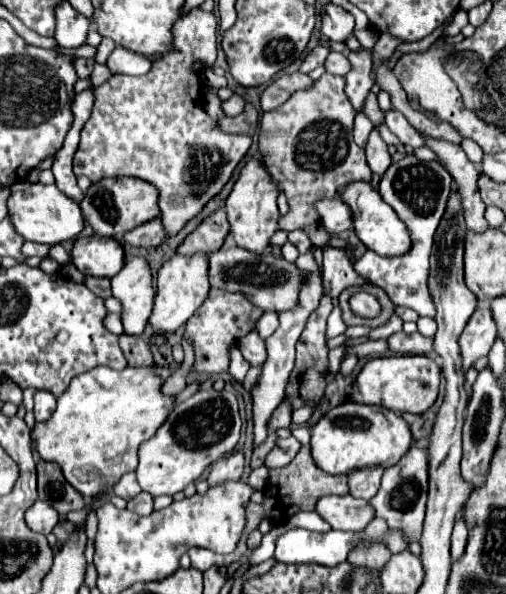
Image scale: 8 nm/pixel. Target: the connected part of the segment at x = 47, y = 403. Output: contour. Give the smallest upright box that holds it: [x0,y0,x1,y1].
[35,390,57,422]

